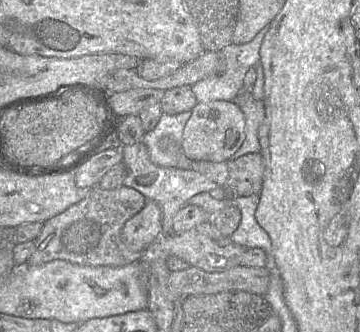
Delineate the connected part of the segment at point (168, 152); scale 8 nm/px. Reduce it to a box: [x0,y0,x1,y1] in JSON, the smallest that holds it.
[142,112,196,170]

